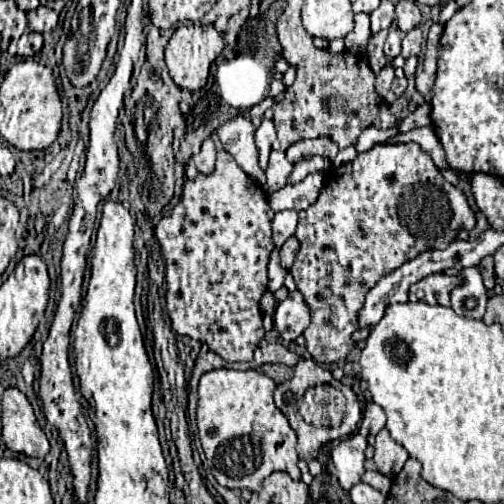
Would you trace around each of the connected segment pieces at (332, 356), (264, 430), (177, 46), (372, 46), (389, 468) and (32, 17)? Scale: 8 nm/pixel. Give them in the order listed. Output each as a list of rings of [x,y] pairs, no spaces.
[[[414,141],[374,145],[370,151],[360,153],[354,161],[330,171],[318,201],[310,205],[310,209],[298,213],[294,237],[300,241],[300,251],[296,253],[296,261],[290,269],[296,287],[304,295],[312,313],[312,323],[304,331],[306,349],[312,359],[316,363],[344,361],[354,347],[352,333],[358,329],[358,315],[364,305],[364,297],[378,279],[428,249],[446,249],[462,227],[474,229],[474,225],[476,215],[468,205],[466,195],[442,177],[432,157]]]
[[[212,369],[208,373],[204,373],[200,377],[200,385],[198,385],[198,431],[200,431],[200,441],[202,441],[202,447],[204,447],[204,453],[206,453],[206,459],[208,459],[208,467],[212,471],[212,475],[216,477],[216,481],[228,489],[248,489],[248,491],[260,491],[262,489],[262,481],[274,473],[274,471],[286,471],[294,481],[300,481],[300,469],[298,469],[298,453],[296,453],[296,433],[294,429],[290,427],[288,419],[282,415],[282,411],[274,405],[274,389],[276,389],[276,383],[264,375],[262,371],[256,371],[256,369],[248,369],[248,371],[234,371],[234,369]]]
[[[202,25],[202,27],[178,27],[166,47],[166,65],[170,71],[172,81],[180,89],[188,91],[198,91],[206,85],[208,71],[212,61],[220,55],[224,49],[224,39],[222,35],[214,29],[214,25]]]
[[[392,24],[388,29],[380,31],[375,36],[372,36],[367,45],[365,55],[368,59],[368,64],[371,66],[372,71],[377,74],[383,67],[386,66],[386,56],[383,52],[382,42],[385,41],[388,33],[393,27],[396,26]]]
[[[382,429],[376,435],[374,449],[376,449],[374,451],[374,463],[376,463],[380,473],[384,473],[386,477],[394,477],[402,471],[402,467],[408,459],[408,451],[390,437],[388,429]]]
[[[40,5],[34,13],[28,12],[27,19],[31,31],[43,34],[52,31],[57,26],[59,13]]]

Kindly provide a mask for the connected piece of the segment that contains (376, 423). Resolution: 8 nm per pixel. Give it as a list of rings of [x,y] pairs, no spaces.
[[[366,403],[364,411],[362,411],[362,421],[360,421],[358,433],[362,433],[364,437],[368,437],[370,433],[376,435],[384,425],[386,425],[384,409],[380,405],[376,405],[376,403]]]

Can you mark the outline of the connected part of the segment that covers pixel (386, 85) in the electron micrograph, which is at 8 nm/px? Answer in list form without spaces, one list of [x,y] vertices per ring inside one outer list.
[[[382,69],[382,71],[376,75],[376,89],[378,89],[378,93],[388,101],[388,104],[393,104],[394,101],[398,99],[393,91],[390,91],[392,79],[394,79],[394,69]]]

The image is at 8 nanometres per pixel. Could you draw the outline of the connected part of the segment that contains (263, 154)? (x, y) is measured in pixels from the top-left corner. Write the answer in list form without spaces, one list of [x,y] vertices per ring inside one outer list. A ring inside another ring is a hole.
[[[262,121],[262,125],[256,129],[256,147],[258,147],[259,165],[263,171],[268,166],[268,159],[272,151],[272,141],[276,139],[276,131],[272,121]]]

